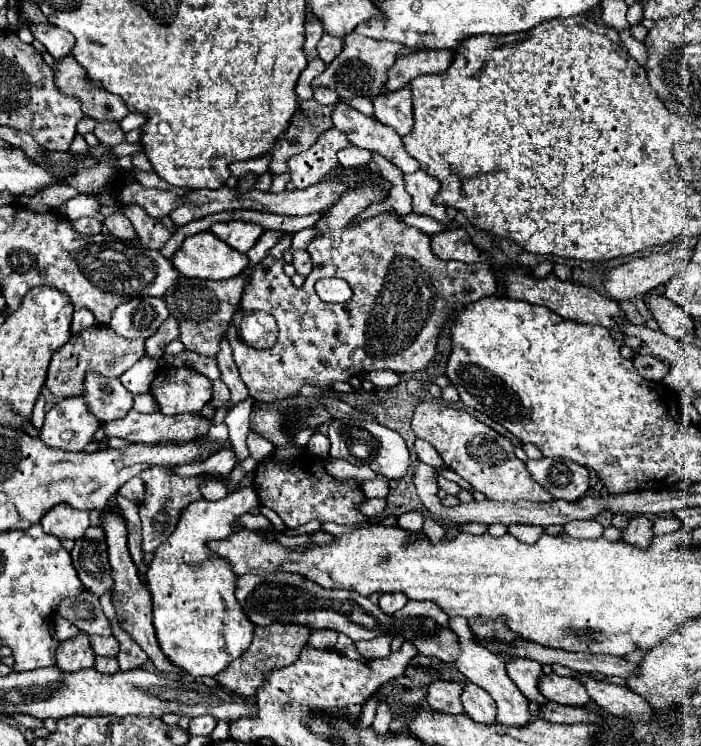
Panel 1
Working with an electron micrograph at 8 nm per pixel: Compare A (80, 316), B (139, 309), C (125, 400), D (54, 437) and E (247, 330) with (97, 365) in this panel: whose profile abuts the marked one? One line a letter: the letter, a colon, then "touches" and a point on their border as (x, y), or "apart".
A: touches (84, 328)
B: touches (123, 336)
C: touches (95, 372)
D: touches (70, 396)
E: apart

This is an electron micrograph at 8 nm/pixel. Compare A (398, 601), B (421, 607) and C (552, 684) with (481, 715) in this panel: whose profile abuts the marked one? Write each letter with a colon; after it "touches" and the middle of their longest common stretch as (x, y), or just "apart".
A: apart
B: apart
C: apart

